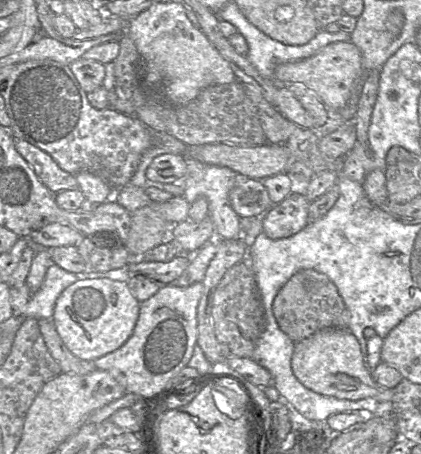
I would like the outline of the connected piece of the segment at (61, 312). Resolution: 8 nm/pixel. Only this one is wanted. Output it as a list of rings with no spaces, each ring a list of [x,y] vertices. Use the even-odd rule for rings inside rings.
[[[79,277],[58,297],[52,322],[68,350],[78,358],[95,361],[119,349],[132,335],[139,316],[140,302],[131,294],[127,282],[119,279]]]

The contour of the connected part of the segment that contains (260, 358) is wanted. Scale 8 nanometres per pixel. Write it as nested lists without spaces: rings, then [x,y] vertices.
[[[268,315],[271,321],[269,331],[258,338],[252,355],[252,359],[260,366],[268,370],[273,377],[273,386],[294,408],[305,418],[313,421],[326,421],[328,417],[343,412],[358,412],[367,410],[370,413],[383,411],[380,402],[372,397],[360,400],[337,399],[330,396],[318,394],[306,388],[294,375],[291,367],[292,355],[295,343],[279,327],[274,315]]]

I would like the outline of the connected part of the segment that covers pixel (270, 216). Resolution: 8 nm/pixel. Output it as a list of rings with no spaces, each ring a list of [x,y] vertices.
[[[302,191],[290,193],[268,210],[263,220],[263,233],[273,240],[295,235],[308,224],[310,204]]]

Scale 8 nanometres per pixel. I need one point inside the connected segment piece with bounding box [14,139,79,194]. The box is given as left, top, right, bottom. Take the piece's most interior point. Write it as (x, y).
(47, 170)

